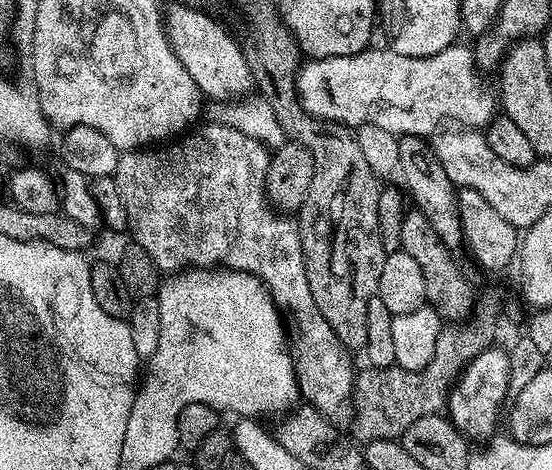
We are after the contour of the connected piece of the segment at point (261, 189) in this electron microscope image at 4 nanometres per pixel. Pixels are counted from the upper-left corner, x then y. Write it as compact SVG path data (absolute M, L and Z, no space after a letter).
M212 122L174 138L168 145L118 154L115 178L123 205L127 205L128 234L133 234L132 242L147 249L147 254L162 273L222 267L256 275L269 290L269 296L278 308L287 312L287 342L293 357L293 372L297 375L300 398L330 423L348 424L355 378L353 363L349 360L352 358L335 337L331 325L327 325L327 317L323 317L319 305L315 305L315 297L311 297L305 276L300 226L294 220L292 223L288 214L275 213L265 193L270 148L255 137L247 137L247 133L239 133L239 129L228 127L226 123Z

